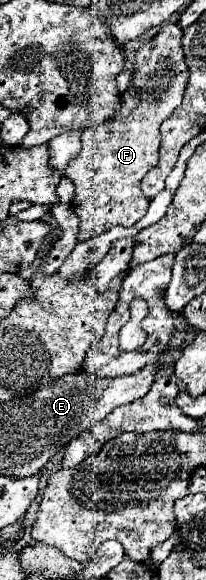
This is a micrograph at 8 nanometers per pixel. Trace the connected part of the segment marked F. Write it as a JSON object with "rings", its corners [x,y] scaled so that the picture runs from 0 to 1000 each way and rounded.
{"rings":[[[806,38],[738,69],[699,72],[699,79],[660,93],[670,124],[650,124],[650,138],[641,138],[631,152],[592,162],[592,190],[573,190],[573,200],[553,207],[495,214],[495,221],[437,221],[437,224],[398,228],[398,234],[388,234],[398,262],[388,262],[379,276],[359,276],[359,283],[340,283],[340,290],[320,290],[320,297],[311,297],[311,303],[340,307],[369,321],[369,334],[350,341],[350,359],[388,379],[379,417],[485,407],[495,400],[534,397],[544,390],[641,390],[718,366],[728,345],[689,334],[680,314],[689,314],[699,300],[728,290],[748,290],[767,279],[767,255],[777,255],[777,224],[767,221],[845,193],[845,186],[883,179],[883,166],[893,166],[903,141],[913,141],[913,117],[893,110],[874,69],[883,69],[883,52],[864,48],[864,41]]]}

